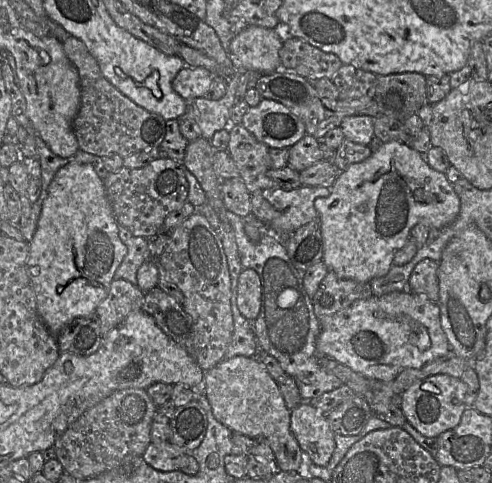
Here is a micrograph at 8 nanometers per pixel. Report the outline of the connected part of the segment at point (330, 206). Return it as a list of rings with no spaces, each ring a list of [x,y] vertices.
[[[388,141],[366,160],[339,171],[330,195],[315,199],[314,207],[321,223],[323,262],[328,270],[340,278],[371,282],[389,272],[395,253],[406,243],[416,224],[437,229],[452,223],[460,212],[460,199],[446,174],[431,168],[410,144]]]

